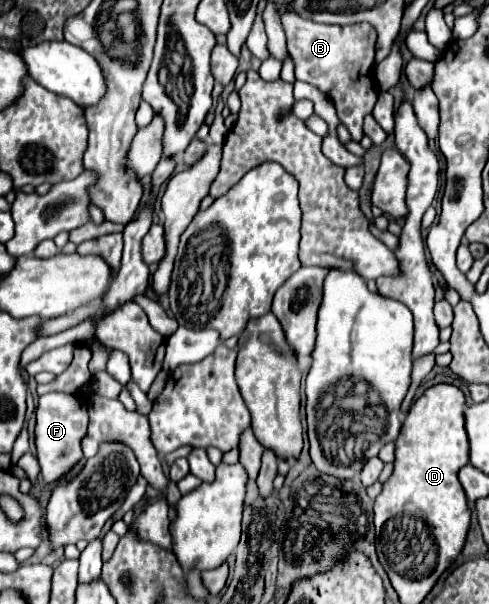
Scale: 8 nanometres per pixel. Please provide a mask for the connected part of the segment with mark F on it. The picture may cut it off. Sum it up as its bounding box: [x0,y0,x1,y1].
[36,392,88,484]

